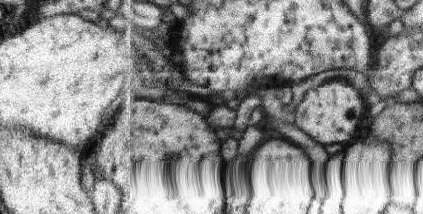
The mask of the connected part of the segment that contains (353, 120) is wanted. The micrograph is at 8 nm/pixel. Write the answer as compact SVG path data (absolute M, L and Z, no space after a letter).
M338 78L326 81L321 86L311 89L299 103L297 110L297 124L311 133L322 143L346 143L352 141L356 131L360 129L364 115L366 115L366 96L350 82Z

